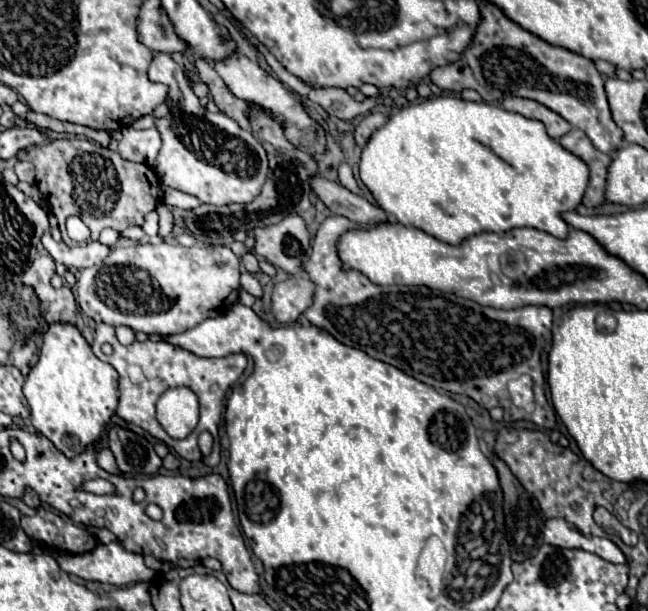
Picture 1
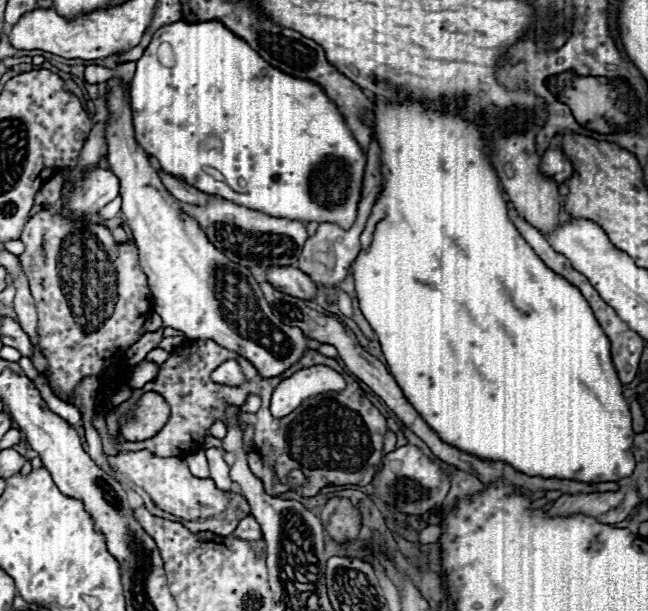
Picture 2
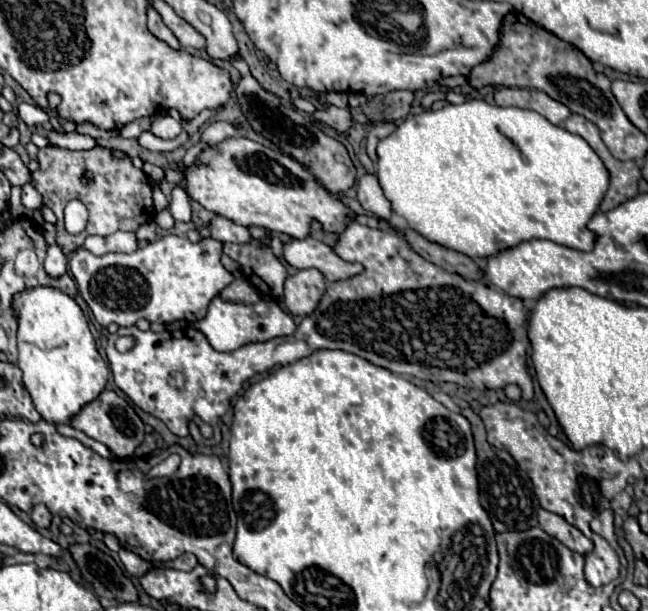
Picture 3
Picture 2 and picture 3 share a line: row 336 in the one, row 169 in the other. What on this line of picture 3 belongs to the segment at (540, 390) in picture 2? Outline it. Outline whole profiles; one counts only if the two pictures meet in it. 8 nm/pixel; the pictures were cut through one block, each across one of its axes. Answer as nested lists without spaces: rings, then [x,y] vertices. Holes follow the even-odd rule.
[[[467,99],[458,106],[448,104],[436,112],[410,116],[392,136],[384,138],[378,144],[378,180],[384,196],[392,202],[392,210],[406,218],[410,228],[430,242],[478,260],[534,238],[590,252],[596,234],[586,224],[608,190],[610,174],[582,136],[550,124],[538,112]]]

